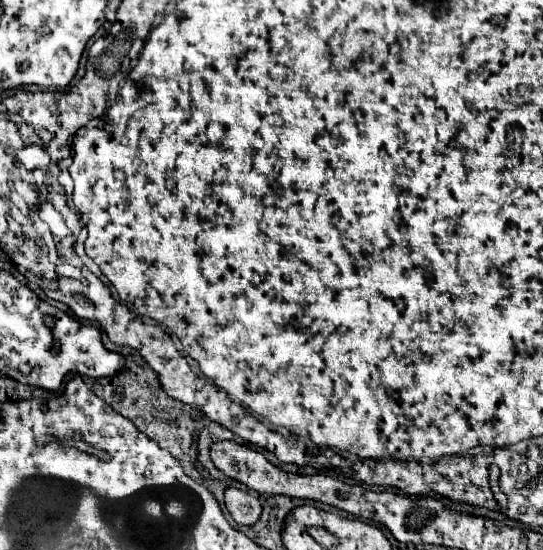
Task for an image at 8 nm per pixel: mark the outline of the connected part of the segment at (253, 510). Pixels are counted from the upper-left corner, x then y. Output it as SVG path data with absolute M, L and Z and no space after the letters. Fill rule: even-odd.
M227 488L225 506L237 524L253 526L261 516L261 502L239 488Z

